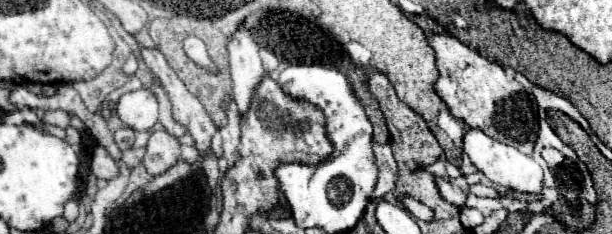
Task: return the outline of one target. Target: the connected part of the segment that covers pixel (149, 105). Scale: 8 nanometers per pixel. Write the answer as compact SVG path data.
M142 87L138 91L124 93L118 101L116 113L130 129L152 129L158 121L158 99L150 89Z

